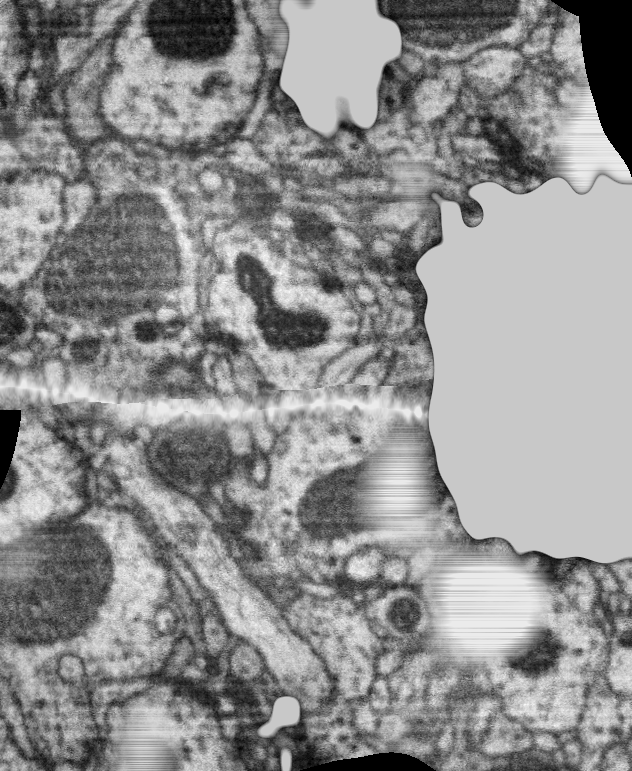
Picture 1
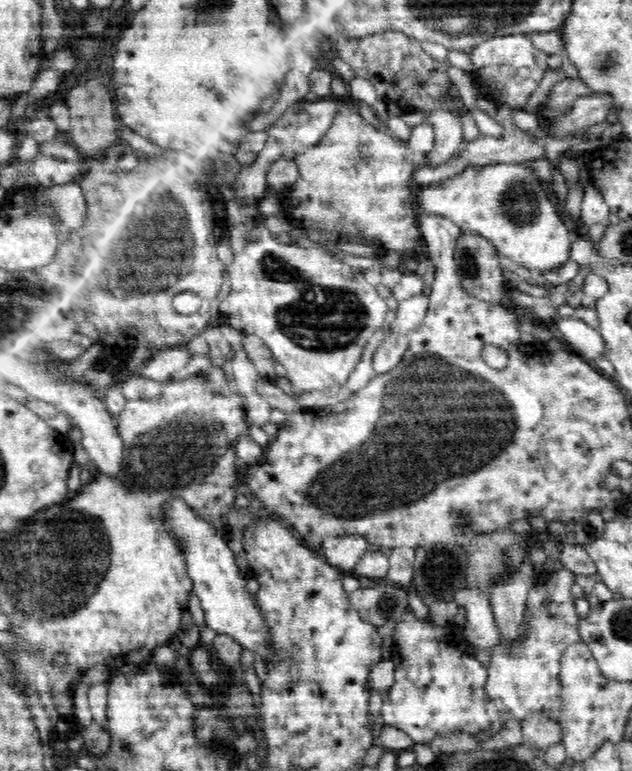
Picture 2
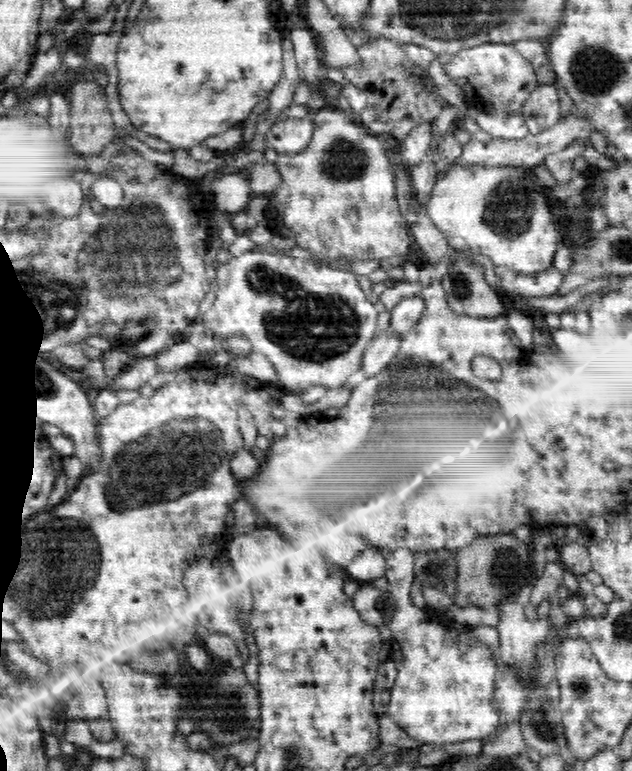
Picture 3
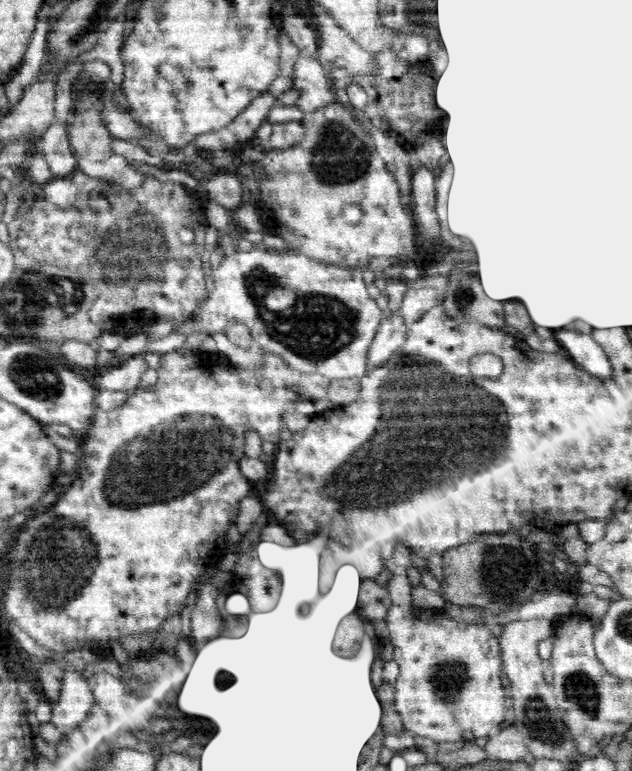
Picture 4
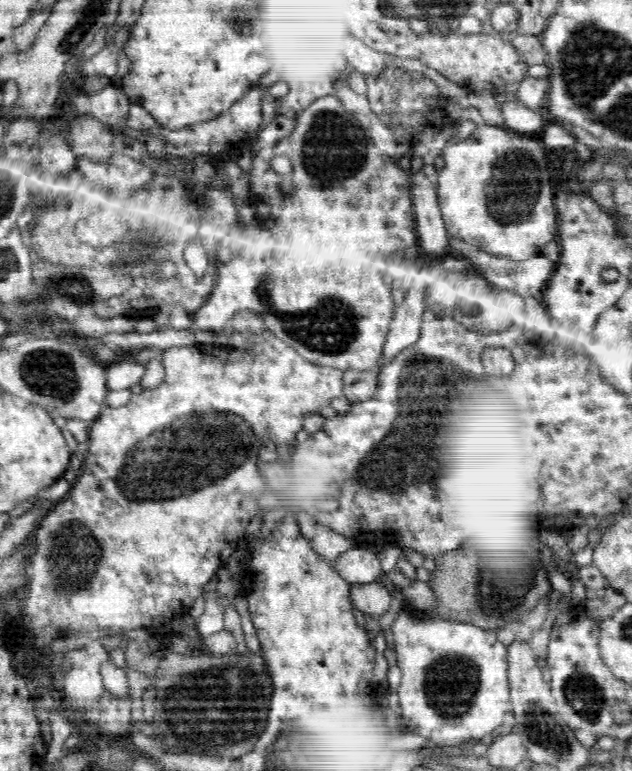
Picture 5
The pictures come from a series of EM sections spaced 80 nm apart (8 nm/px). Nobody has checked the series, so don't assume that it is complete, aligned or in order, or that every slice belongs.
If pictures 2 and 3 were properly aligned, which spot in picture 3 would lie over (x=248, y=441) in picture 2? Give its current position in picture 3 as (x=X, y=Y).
(x=237, y=451)

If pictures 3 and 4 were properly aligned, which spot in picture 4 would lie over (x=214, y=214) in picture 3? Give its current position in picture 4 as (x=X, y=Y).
(x=215, y=214)

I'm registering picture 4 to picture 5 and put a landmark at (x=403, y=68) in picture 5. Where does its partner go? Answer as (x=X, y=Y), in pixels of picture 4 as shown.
(x=404, y=73)

